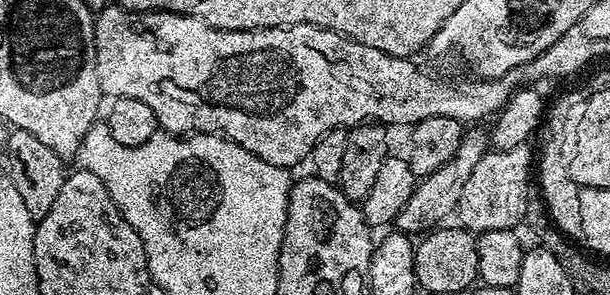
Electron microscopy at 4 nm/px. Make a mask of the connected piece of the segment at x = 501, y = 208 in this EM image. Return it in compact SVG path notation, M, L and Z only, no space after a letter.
M521 143L504 151L491 149L477 161L465 189L461 189L461 201L457 212L458 226L472 233L482 233L493 229L510 231L518 228L518 223L528 214L527 186L533 183L533 155L530 146Z

